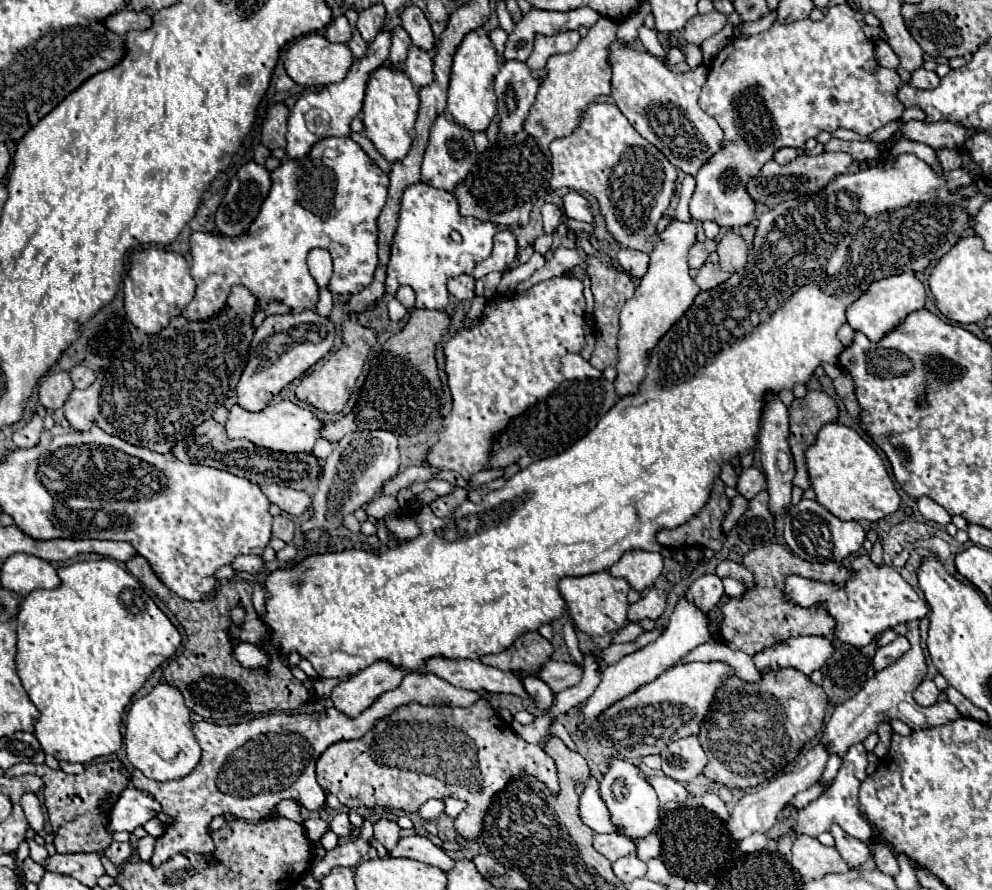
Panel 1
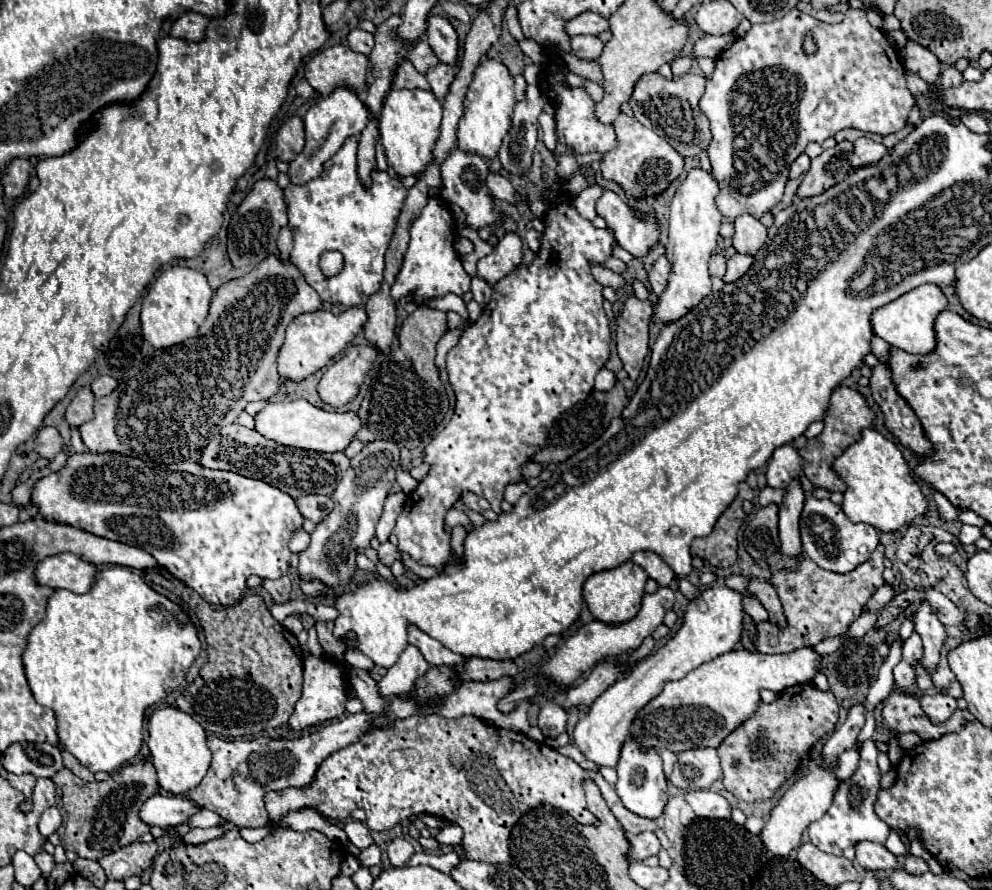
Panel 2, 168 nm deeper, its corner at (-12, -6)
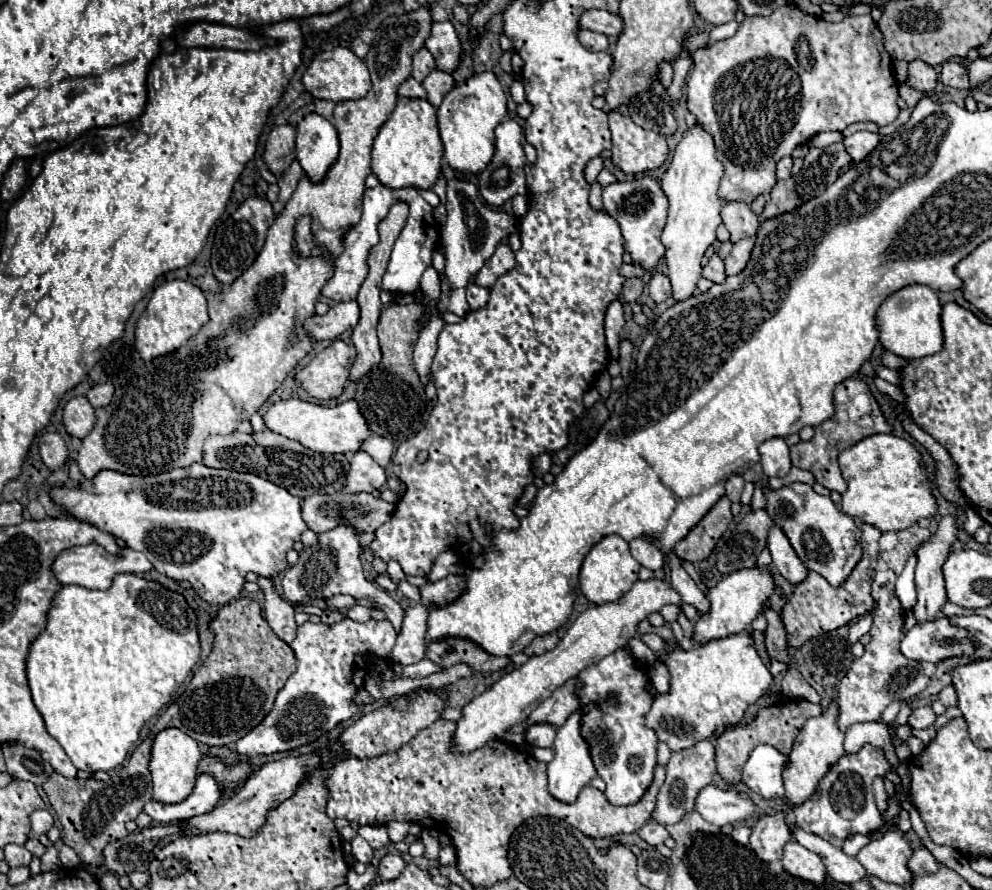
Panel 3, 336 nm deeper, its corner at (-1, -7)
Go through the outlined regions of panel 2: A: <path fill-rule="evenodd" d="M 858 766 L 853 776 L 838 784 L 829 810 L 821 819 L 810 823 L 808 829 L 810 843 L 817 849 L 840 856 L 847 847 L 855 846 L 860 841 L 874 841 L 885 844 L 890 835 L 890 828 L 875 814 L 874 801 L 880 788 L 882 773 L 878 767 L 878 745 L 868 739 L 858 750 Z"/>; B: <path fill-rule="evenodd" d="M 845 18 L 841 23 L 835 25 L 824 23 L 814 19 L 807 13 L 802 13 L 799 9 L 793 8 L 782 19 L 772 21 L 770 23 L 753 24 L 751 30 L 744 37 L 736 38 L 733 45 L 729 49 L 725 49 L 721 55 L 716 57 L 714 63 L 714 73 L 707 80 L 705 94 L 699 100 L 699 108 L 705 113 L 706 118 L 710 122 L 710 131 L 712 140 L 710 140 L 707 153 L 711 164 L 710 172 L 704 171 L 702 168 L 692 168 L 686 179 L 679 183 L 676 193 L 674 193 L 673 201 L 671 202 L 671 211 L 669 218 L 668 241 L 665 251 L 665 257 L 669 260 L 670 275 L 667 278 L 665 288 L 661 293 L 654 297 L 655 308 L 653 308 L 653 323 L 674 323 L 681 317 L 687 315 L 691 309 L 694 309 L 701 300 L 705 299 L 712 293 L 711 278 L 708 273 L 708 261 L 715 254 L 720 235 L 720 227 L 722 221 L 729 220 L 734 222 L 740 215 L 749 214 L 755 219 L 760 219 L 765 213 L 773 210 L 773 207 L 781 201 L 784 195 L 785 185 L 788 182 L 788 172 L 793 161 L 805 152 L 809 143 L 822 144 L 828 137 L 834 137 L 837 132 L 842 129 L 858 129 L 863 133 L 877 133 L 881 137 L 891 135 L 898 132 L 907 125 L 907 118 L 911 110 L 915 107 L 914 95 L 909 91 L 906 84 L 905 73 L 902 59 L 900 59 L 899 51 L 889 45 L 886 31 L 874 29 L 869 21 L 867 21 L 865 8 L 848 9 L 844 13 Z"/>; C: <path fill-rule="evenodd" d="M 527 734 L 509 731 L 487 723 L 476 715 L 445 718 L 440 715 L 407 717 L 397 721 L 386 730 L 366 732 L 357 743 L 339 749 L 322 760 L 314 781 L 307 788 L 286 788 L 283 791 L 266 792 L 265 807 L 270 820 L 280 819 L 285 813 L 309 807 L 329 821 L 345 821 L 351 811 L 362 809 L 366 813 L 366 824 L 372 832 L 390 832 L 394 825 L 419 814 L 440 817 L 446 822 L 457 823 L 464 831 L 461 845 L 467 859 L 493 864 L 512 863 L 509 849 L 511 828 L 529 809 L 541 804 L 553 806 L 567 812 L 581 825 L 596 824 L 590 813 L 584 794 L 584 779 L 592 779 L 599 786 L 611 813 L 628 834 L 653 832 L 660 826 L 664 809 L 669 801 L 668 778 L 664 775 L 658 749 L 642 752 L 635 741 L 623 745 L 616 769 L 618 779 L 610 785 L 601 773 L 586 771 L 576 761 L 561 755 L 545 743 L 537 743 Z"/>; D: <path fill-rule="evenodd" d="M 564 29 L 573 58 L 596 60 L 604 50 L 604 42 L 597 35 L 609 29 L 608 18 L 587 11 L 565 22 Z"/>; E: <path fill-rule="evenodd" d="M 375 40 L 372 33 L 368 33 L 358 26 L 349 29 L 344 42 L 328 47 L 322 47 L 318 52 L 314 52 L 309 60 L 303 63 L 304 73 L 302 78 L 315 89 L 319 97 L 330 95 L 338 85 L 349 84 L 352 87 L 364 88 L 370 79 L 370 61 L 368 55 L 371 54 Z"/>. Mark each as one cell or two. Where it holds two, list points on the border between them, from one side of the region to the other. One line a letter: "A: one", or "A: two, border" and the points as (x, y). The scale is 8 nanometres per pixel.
A: one
B: two, border (710, 172), (718, 187), (718, 193), (713, 202), (724, 219)
C: two, border (614, 785), (614, 791), (620, 802), (627, 809), (637, 815), (658, 821)
D: two, border (596, 36), (576, 34), (568, 39)
E: two, border (344, 41), (352, 50), (367, 56)

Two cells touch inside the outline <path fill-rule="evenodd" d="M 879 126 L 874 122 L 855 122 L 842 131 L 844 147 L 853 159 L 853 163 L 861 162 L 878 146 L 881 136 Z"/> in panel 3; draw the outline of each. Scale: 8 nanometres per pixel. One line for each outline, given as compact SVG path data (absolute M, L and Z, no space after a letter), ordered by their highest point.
M855 122L850 124L850 126L847 126L847 128L842 131L842 133L844 137L851 136L851 134L859 131L870 131L878 133L878 128L879 126L874 122Z
M859 131L845 137L844 147L853 159L853 163L861 162L878 146L881 138L880 134L870 131Z

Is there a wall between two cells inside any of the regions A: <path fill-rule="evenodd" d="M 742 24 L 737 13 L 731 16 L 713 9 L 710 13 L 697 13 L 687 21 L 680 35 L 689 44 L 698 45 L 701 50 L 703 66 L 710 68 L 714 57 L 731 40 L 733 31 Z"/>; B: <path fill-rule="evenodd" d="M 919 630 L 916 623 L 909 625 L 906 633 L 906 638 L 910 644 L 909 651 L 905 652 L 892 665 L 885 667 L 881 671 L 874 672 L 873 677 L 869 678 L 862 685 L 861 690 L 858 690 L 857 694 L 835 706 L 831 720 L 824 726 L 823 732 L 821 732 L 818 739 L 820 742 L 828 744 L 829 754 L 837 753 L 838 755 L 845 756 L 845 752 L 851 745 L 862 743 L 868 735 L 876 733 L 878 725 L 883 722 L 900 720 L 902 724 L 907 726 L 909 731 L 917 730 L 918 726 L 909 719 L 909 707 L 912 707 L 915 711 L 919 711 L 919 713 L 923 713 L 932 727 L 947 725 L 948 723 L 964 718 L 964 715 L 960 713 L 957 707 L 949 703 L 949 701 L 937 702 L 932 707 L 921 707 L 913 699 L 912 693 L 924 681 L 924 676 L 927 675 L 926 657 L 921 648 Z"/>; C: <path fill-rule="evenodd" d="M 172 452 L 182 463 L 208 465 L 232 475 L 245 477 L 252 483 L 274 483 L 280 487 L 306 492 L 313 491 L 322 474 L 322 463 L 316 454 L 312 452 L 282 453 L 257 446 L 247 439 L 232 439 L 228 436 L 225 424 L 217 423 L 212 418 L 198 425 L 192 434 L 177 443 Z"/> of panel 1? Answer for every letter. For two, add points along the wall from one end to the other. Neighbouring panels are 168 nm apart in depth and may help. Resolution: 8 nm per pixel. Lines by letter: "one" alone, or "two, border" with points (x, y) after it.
A: two, border (729, 16), (725, 26), (705, 38), (700, 43), (700, 46)
B: one
C: one

